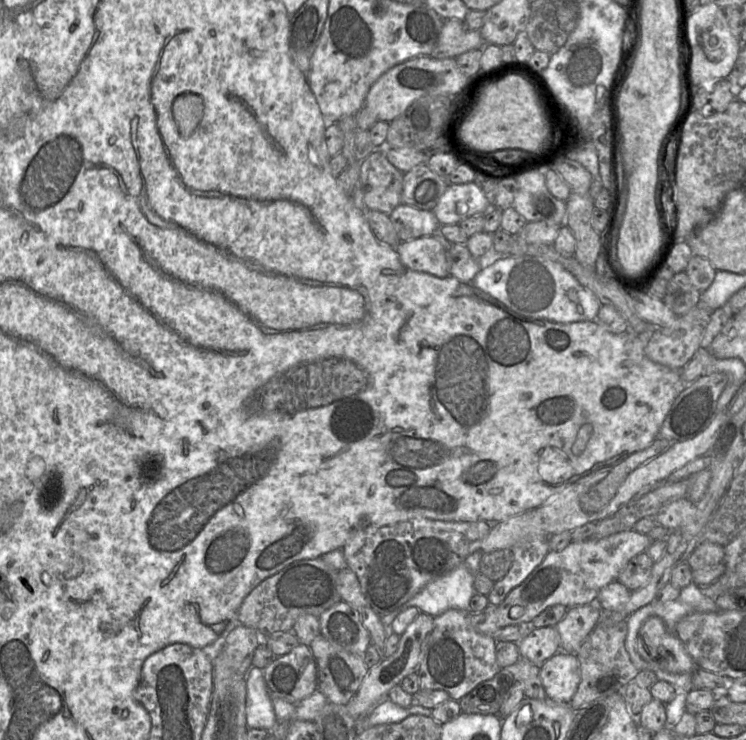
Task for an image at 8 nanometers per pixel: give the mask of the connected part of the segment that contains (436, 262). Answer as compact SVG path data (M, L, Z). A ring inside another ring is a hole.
M439 234L401 241L395 246L402 263L413 271L424 272L435 277L450 275L448 247L452 243L443 240Z

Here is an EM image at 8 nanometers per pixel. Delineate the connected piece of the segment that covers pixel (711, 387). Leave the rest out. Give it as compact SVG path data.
M715 372L708 376L699 377L688 384L675 399L661 425L657 439L683 441L703 431L714 418L717 412L717 401L728 383L729 378L725 373Z

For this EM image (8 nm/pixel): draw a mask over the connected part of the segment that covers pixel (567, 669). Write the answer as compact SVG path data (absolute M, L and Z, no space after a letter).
M559 651L539 668L547 697L569 703L581 681L580 663L576 654Z

